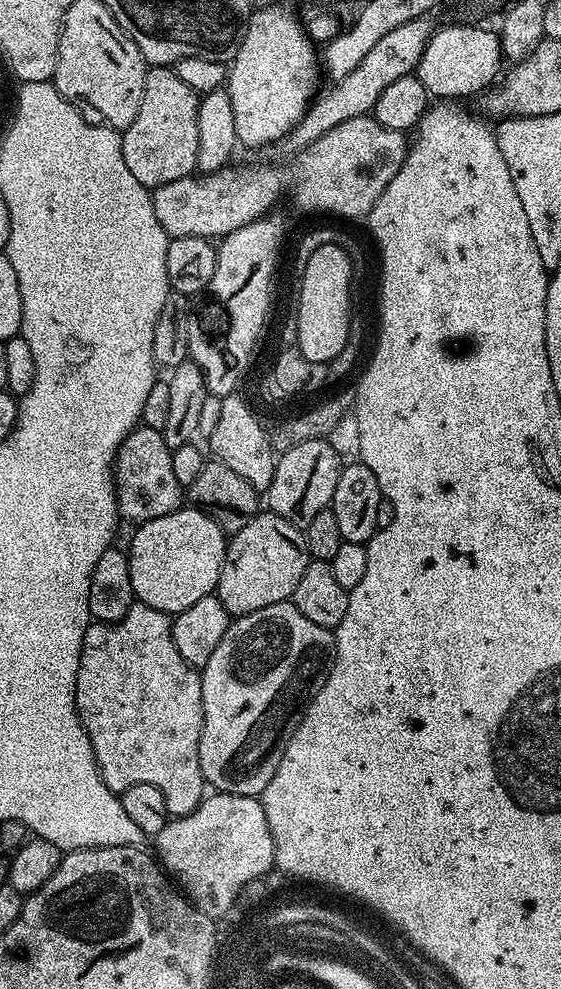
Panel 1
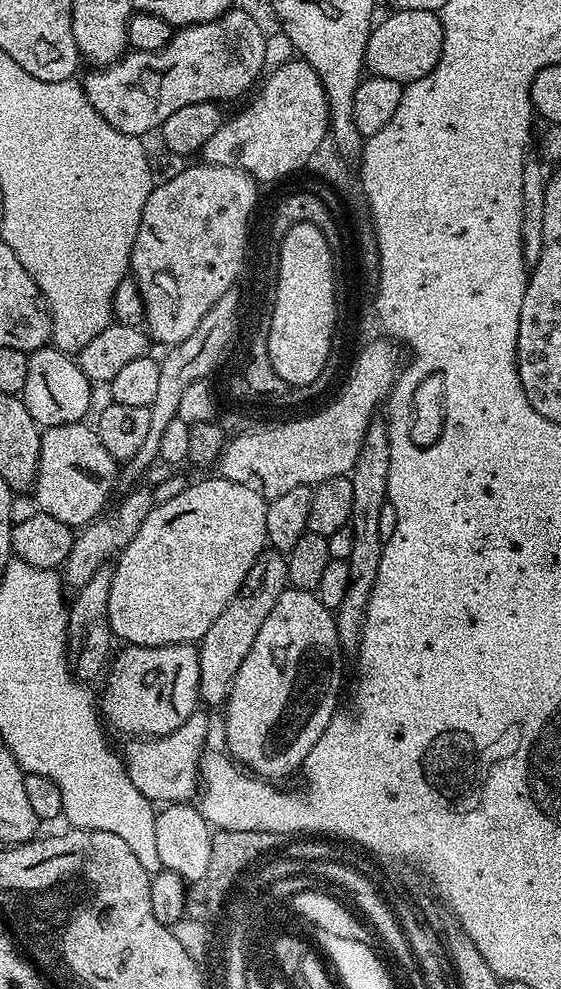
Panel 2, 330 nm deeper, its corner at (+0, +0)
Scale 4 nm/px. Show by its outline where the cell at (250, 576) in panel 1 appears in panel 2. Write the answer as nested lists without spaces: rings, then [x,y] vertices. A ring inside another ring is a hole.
[[[265,550],[258,554],[254,566],[250,566],[250,574],[242,582],[242,586],[234,594],[232,601],[214,618],[214,626],[206,630],[206,634],[198,641],[200,649],[200,698],[210,707],[219,709],[227,704],[228,695],[234,682],[234,674],[238,674],[238,666],[242,666],[242,658],[250,654],[250,646],[254,646],[254,638],[258,638],[258,630],[262,630],[262,622],[266,622],[266,614],[274,610],[274,602],[284,589],[289,587],[288,562],[285,553]]]

